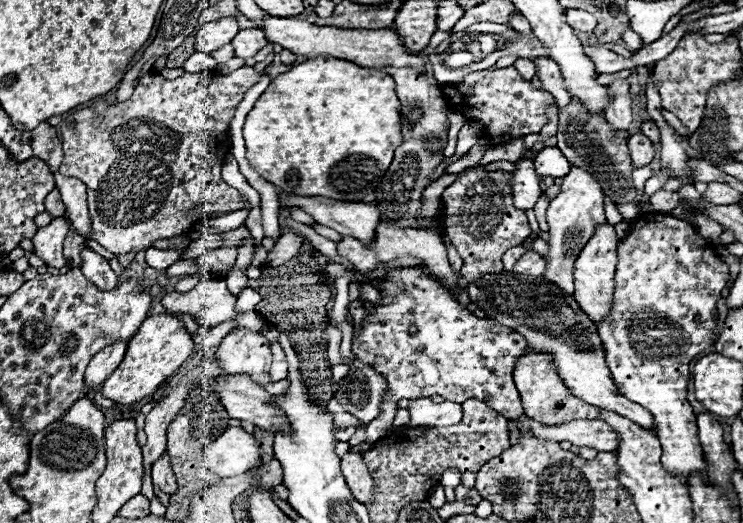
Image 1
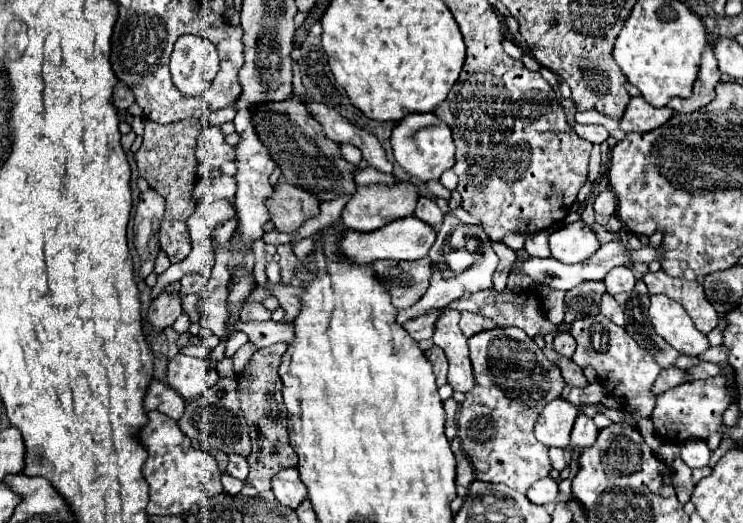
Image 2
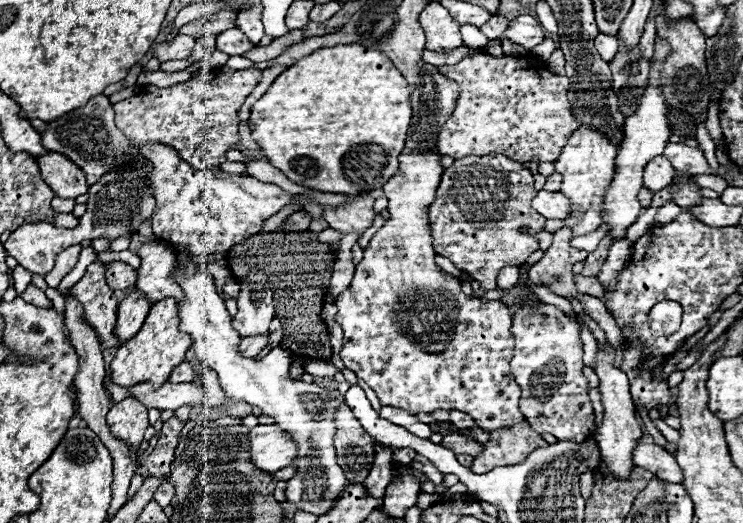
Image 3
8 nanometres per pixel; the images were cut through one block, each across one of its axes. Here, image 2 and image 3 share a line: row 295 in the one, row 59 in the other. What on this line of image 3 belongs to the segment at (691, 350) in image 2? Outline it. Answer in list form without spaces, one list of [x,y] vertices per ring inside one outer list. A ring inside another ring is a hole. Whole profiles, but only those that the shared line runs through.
[[[658,42],[656,52],[654,52],[656,64],[650,70],[646,92],[640,100],[636,114],[628,116],[626,122],[624,122],[624,138],[622,138],[622,144],[620,144],[620,150],[618,150],[618,156],[616,156],[616,176],[612,180],[612,186],[608,188],[606,204],[604,204],[604,216],[602,216],[602,222],[610,224],[610,236],[614,240],[624,238],[628,226],[632,226],[638,220],[642,206],[640,206],[636,196],[638,196],[638,190],[642,188],[644,166],[648,164],[650,158],[654,158],[654,154],[664,152],[664,146],[668,144],[668,138],[670,138],[670,128],[668,128],[668,118],[666,118],[668,110],[666,110],[664,98],[662,98],[662,92],[660,92],[660,86],[662,86],[660,66],[662,66],[662,60],[666,58],[666,54],[670,54],[670,46],[666,42]]]

